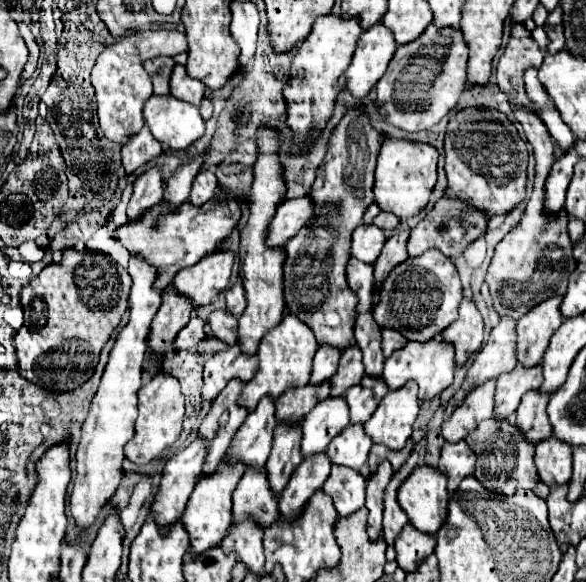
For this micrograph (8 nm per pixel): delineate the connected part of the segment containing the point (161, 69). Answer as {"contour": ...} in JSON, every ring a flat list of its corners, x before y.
{"contour":[[154,57,154,59,146,59,144,61,144,69,152,77,156,95,170,93,168,91,168,79,170,79,172,67,174,67,174,59,172,57]]}

